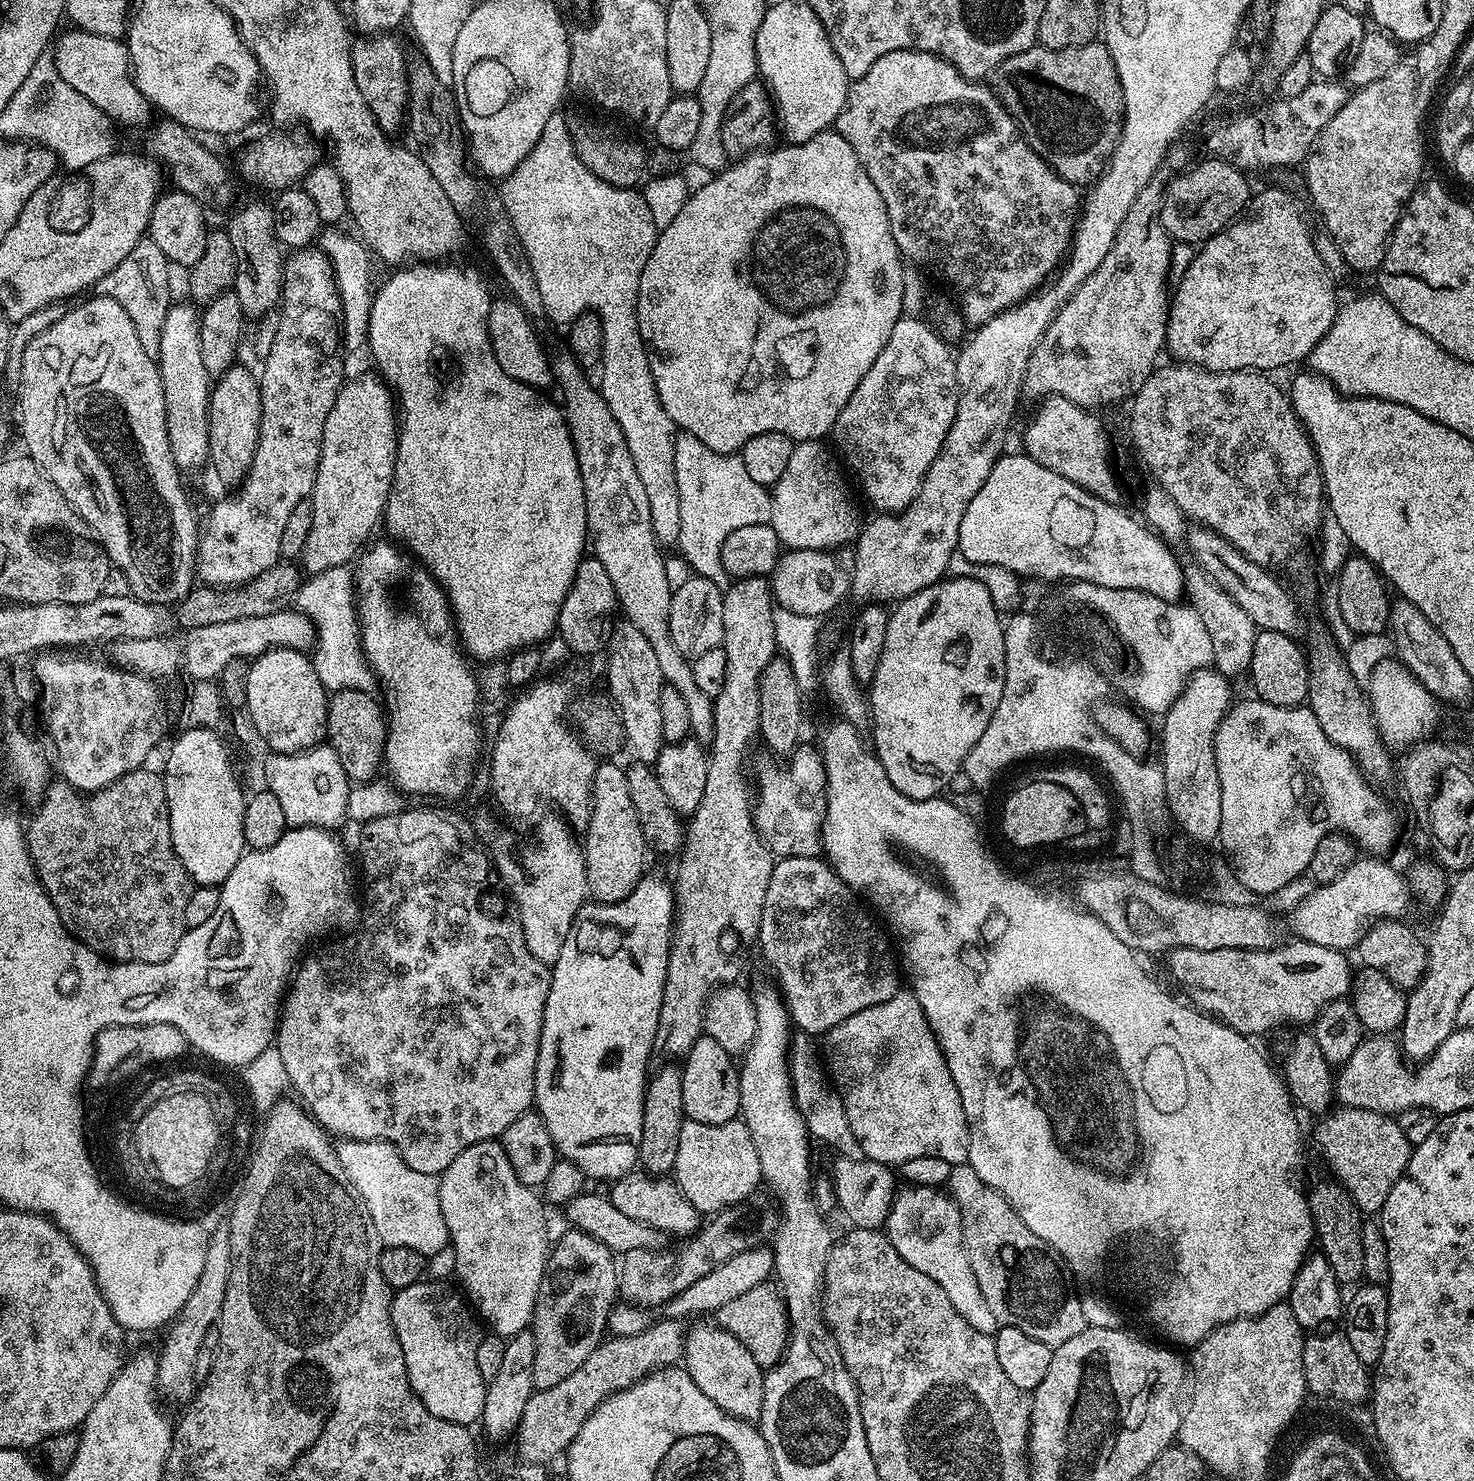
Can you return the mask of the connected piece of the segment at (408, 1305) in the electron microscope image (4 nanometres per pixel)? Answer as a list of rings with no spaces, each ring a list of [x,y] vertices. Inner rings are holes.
[[[425,1278],[414,1286],[399,1289],[392,1298],[392,1321],[398,1346],[402,1346],[402,1358],[406,1358],[406,1374],[414,1394],[434,1414],[446,1422],[472,1426],[483,1417],[487,1383],[478,1371],[478,1342],[482,1338],[481,1325],[465,1297],[451,1283]]]

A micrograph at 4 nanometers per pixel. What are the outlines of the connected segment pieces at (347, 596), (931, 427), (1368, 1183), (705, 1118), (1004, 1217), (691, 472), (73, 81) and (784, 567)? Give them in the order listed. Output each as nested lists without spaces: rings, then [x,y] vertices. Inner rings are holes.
[[[340,565],[309,575],[296,591],[294,604],[316,625],[316,642],[310,659],[325,690],[333,694],[349,688],[371,693],[374,677],[360,650],[360,626],[356,619],[353,569]]]
[[[907,315],[897,322],[894,330],[890,330],[882,354],[874,358],[874,366],[866,370],[866,378],[858,382],[858,390],[854,390],[850,402],[842,406],[842,414],[838,414],[830,433],[845,462],[860,479],[865,498],[880,514],[903,512],[920,493],[926,470],[930,470],[934,458],[938,458],[956,413],[956,357],[953,349],[948,349],[951,347],[931,323],[923,324],[920,320],[915,315]]]
[[[1336,1106],[1327,1114],[1321,1115],[1316,1124],[1316,1148],[1322,1159],[1328,1163],[1328,1168],[1335,1181],[1348,1192],[1350,1198],[1357,1204],[1364,1214],[1379,1213],[1386,1202],[1390,1190],[1394,1190],[1394,1182],[1406,1170],[1412,1157],[1413,1144],[1407,1140],[1406,1134],[1400,1128],[1399,1119],[1384,1116],[1374,1110],[1358,1110]]]
[[[699,1036],[683,1057],[682,1106],[687,1119],[703,1124],[725,1124],[740,1116],[740,1074],[737,1061],[714,1038]]]
[[[953,1164],[948,1176],[947,1191],[956,1201],[962,1214],[962,1230],[964,1245],[970,1258],[970,1266],[974,1266],[974,1278],[978,1278],[978,1290],[982,1290],[982,1298],[990,1305],[997,1325],[1006,1328],[1017,1328],[1022,1334],[1030,1334],[1030,1338],[1038,1338],[1046,1347],[1054,1349],[1062,1342],[1070,1342],[1074,1334],[1082,1334],[1086,1327],[1081,1293],[1078,1285],[1064,1259],[1050,1245],[1042,1242],[1022,1218],[1010,1206],[1008,1199],[998,1190],[986,1186],[978,1174],[966,1164]]]
[[[680,432],[674,442],[674,478],[678,482],[678,514],[681,515],[680,533],[676,539],[678,549],[695,575],[708,578],[721,586],[727,585],[730,577],[722,566],[722,544],[741,526],[758,526],[771,521],[772,498],[769,489],[750,478],[739,454],[718,454],[710,450],[706,442],[698,442],[698,438],[689,432]]]
[[[73,27],[71,31],[61,31],[55,37],[56,52],[51,53],[58,74],[62,74],[62,82],[78,90],[82,98],[90,98],[90,102],[94,102],[94,106],[98,106],[98,110],[105,112],[109,120],[117,125],[144,123],[147,125],[153,119],[154,109],[132,79],[127,43],[120,38],[90,34],[78,27]]]
[[[848,546],[826,552],[797,548],[785,551],[770,577],[773,601],[781,608],[794,610],[794,614],[824,618],[827,612],[834,611],[844,599],[849,599],[855,557],[855,551]]]

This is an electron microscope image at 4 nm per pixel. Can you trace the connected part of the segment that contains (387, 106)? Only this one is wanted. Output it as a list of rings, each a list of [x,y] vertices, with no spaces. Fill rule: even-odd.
[[[367,33],[355,37],[351,46],[354,82],[380,128],[389,134],[394,134],[401,124],[403,126],[410,100],[408,65],[399,44],[393,38],[387,33]]]

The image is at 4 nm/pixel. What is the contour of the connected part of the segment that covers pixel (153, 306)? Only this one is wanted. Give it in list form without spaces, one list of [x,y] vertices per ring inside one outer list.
[[[147,238],[141,240],[94,288],[99,295],[114,298],[120,303],[122,310],[130,314],[130,322],[134,322],[134,330],[138,330],[138,342],[142,342],[146,354],[156,358],[160,354],[160,335],[166,322],[170,297],[162,289],[152,288],[152,256],[154,257],[152,241]]]

